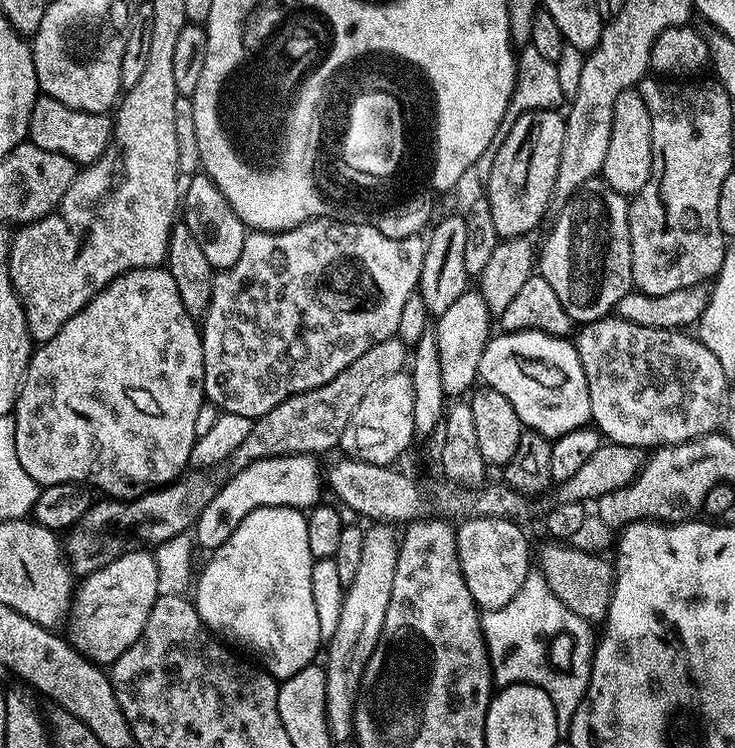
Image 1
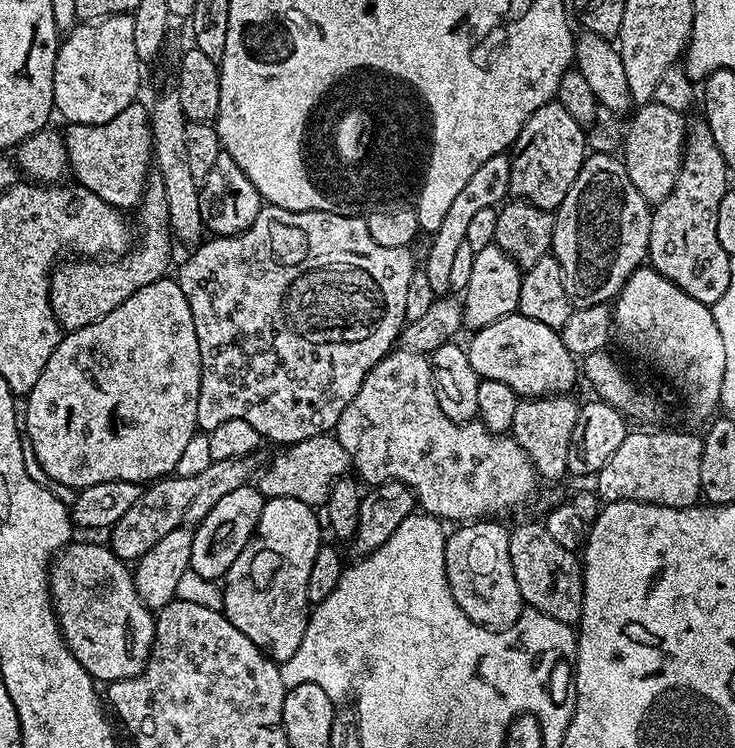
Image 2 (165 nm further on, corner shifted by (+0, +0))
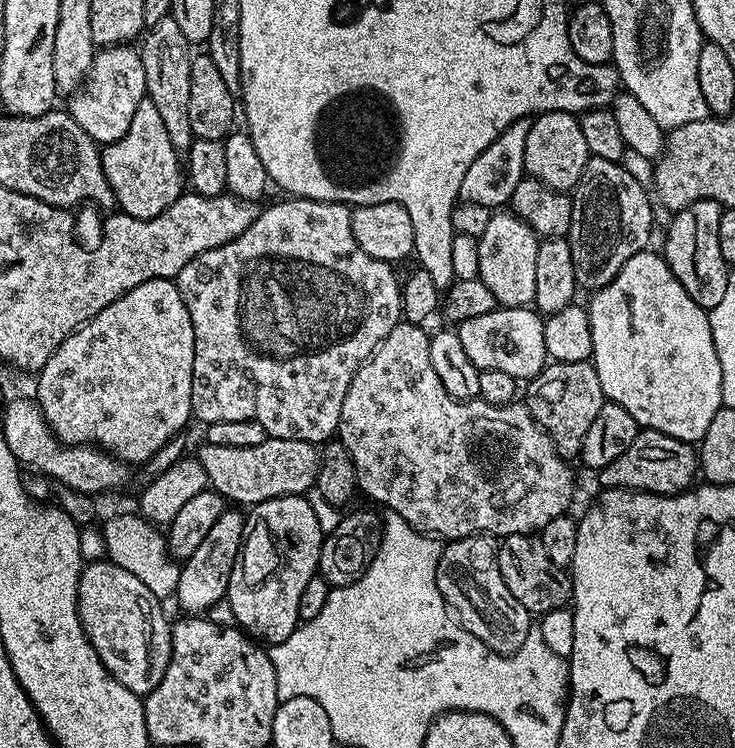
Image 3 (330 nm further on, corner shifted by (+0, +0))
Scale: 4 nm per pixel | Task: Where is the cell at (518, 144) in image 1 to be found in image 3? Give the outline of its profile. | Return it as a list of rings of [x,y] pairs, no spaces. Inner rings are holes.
[[[541,112],[532,120],[526,137],[524,171],[559,192],[575,189],[590,158],[580,121],[571,112]]]

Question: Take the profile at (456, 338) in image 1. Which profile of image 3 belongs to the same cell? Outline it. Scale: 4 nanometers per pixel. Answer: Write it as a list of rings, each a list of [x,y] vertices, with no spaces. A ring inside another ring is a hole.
[[[512,210],[491,213],[486,230],[478,238],[475,271],[504,308],[523,308],[534,301],[534,261],[540,240],[524,219]]]

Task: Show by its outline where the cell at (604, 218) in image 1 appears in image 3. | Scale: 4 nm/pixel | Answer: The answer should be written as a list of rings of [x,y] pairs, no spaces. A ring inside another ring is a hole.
[[[592,156],[586,162],[580,181],[571,193],[572,217],[566,239],[570,246],[570,258],[574,258],[577,281],[583,287],[585,284],[586,287],[592,288],[591,290],[611,283],[630,257],[649,247],[648,239],[652,236],[652,204],[648,201],[649,189],[639,184],[632,177],[631,171],[622,165],[623,163],[614,160]]]

